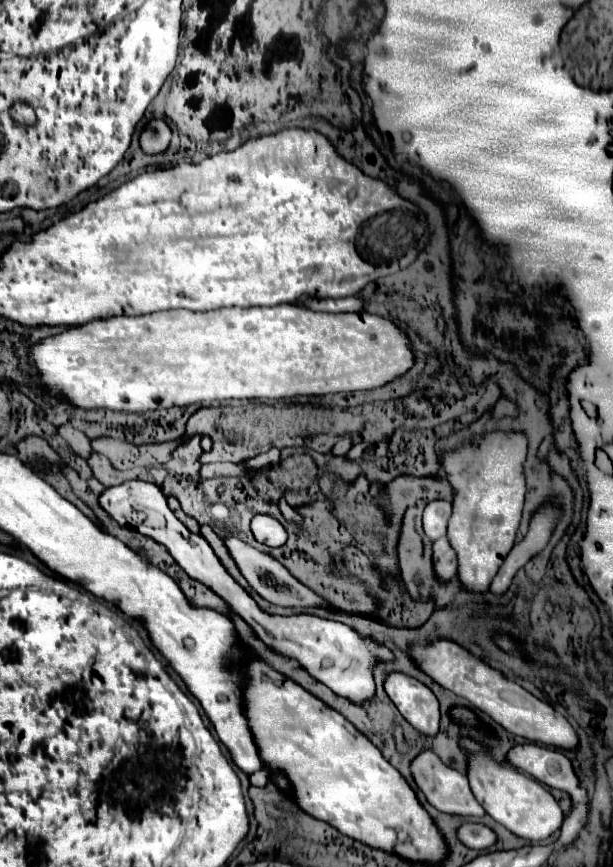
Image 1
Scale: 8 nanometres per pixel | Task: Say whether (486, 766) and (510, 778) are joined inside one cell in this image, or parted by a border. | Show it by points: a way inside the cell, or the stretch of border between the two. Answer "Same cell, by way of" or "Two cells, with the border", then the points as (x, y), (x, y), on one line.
Same cell, by way of (498, 774)

